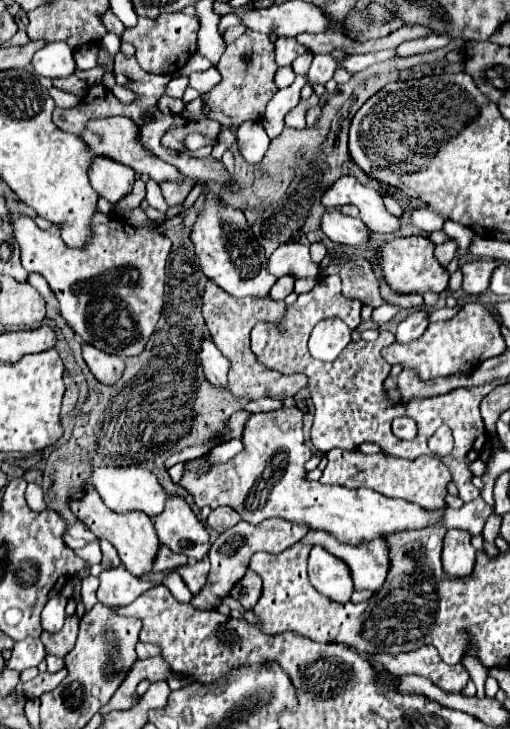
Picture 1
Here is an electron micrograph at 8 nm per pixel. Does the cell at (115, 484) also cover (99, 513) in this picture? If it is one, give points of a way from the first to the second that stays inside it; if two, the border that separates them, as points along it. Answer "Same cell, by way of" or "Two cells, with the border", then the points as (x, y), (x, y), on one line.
Two cells, with the border (90, 481), (100, 494), (104, 505), (112, 509), (112, 511), (125, 513), (138, 510), (146, 513), (151, 518)

